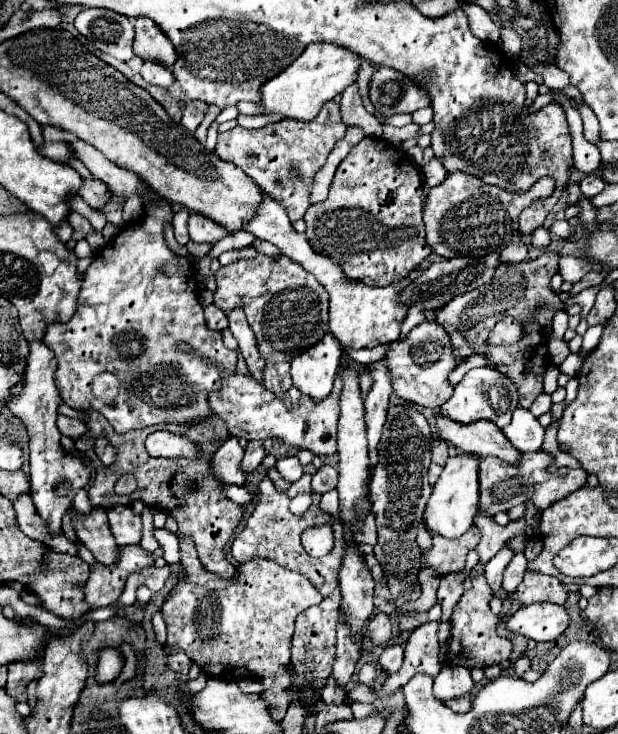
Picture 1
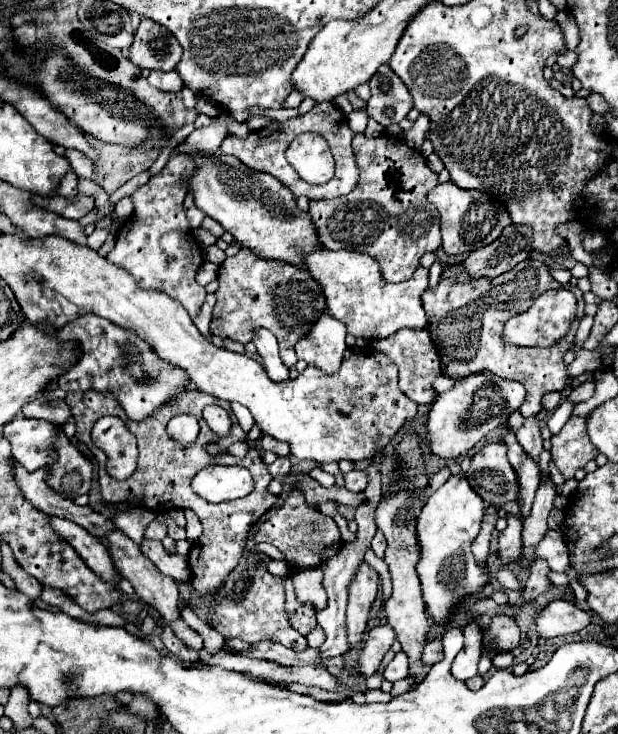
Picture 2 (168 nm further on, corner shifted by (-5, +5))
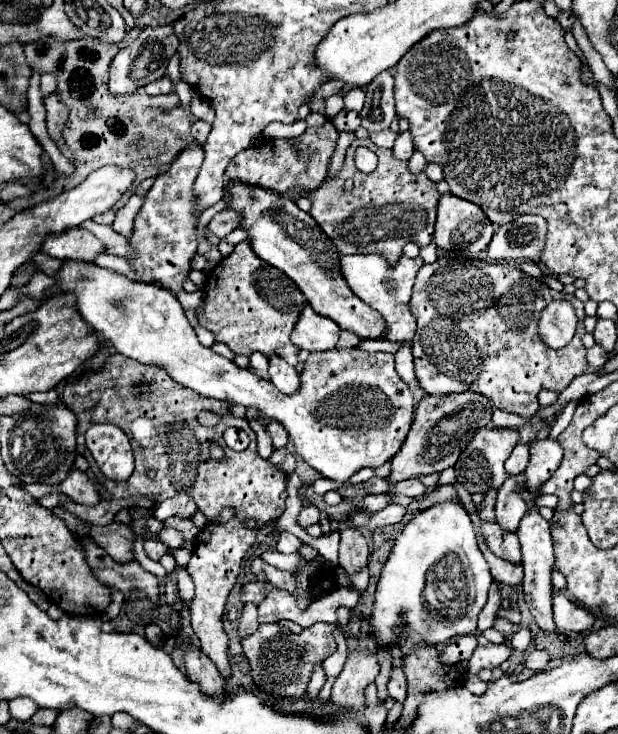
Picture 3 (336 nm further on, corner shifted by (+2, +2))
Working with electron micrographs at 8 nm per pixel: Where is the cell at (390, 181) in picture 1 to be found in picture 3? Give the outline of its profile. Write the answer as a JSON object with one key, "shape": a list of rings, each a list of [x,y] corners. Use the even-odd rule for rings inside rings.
{"shape":[[[356,139],[346,151],[346,161],[342,165],[340,177],[324,183],[310,195],[310,199],[310,215],[334,241],[338,253],[382,253],[388,263],[394,265],[408,241],[414,241],[420,247],[432,241],[440,193],[434,181],[430,181],[424,173],[412,175],[408,171],[408,163],[394,159],[390,149],[376,147],[370,139]],[[360,145],[372,149],[378,155],[378,167],[368,175],[360,173],[352,159],[354,149]],[[348,175],[354,181],[352,191],[344,191],[344,181]]]}

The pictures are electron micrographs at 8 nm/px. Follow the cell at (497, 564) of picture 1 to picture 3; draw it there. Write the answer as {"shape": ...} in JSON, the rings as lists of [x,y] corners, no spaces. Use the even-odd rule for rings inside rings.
{"shape":[[[524,473],[516,477],[508,477],[504,485],[498,489],[496,519],[498,519],[498,525],[510,533],[516,533],[518,523],[528,509],[528,503],[520,497],[520,489],[528,489]]]}

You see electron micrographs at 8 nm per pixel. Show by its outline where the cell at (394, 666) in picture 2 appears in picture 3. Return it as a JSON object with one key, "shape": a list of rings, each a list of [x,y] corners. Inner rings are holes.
{"shape":[[[398,667],[392,669],[392,677],[390,677],[390,683],[388,683],[388,693],[394,701],[404,703],[404,699],[406,699],[406,675]]]}

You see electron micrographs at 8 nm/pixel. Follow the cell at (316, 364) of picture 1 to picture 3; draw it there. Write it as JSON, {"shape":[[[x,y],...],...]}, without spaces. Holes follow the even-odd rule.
{"shape":[[[304,305],[292,331],[292,343],[308,351],[326,351],[334,349],[338,335],[340,327],[334,321],[316,315],[316,311],[310,305]]]}

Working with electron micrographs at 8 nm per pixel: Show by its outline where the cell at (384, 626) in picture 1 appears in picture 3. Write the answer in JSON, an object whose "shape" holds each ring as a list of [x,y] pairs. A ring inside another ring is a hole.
{"shape":[[[370,635],[350,637],[348,639],[348,659],[342,673],[336,677],[330,701],[344,709],[364,711],[364,689],[372,683],[378,673],[378,649]]]}

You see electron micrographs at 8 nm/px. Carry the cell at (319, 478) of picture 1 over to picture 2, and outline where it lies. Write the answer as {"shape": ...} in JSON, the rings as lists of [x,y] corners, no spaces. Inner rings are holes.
{"shape":[[[351,470],[351,472],[343,474],[343,480],[345,480],[345,488],[351,492],[363,492],[367,486],[367,474],[365,472]]]}

